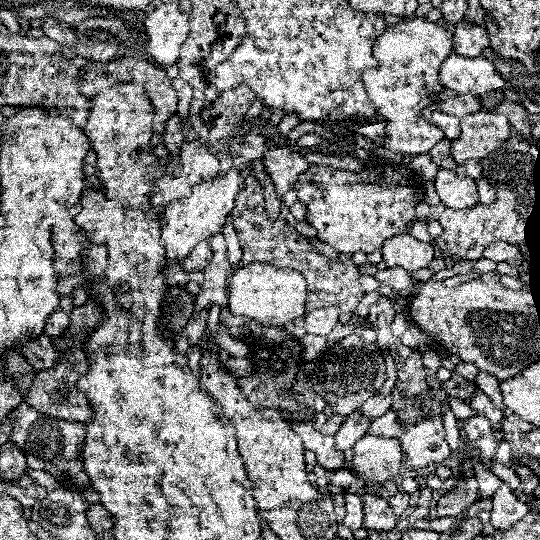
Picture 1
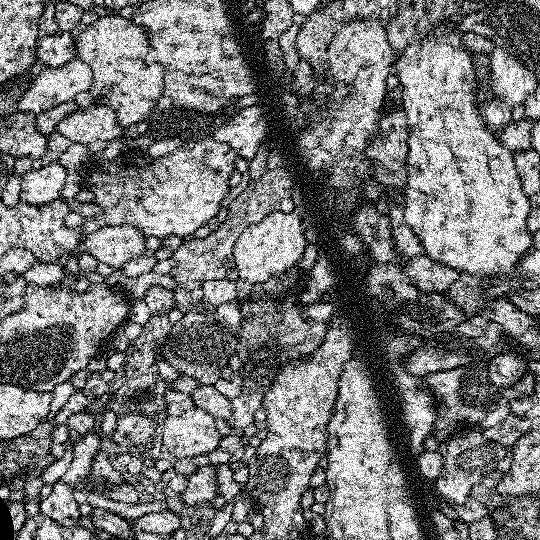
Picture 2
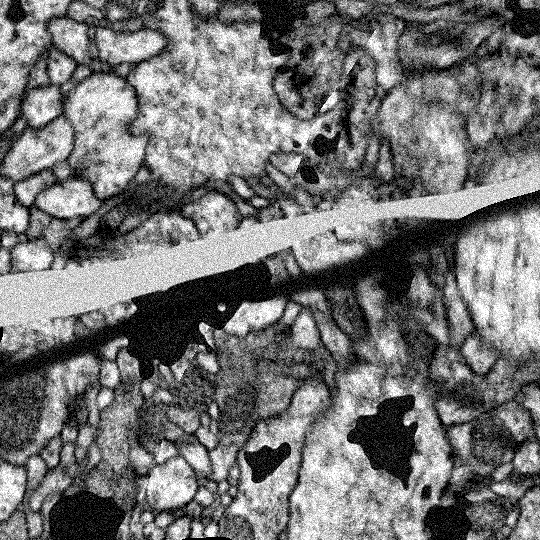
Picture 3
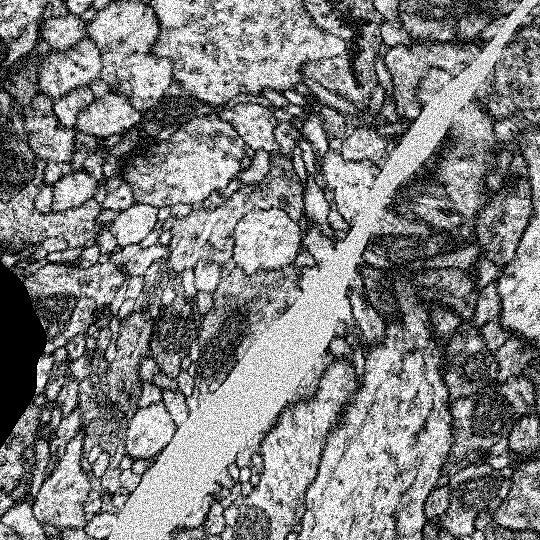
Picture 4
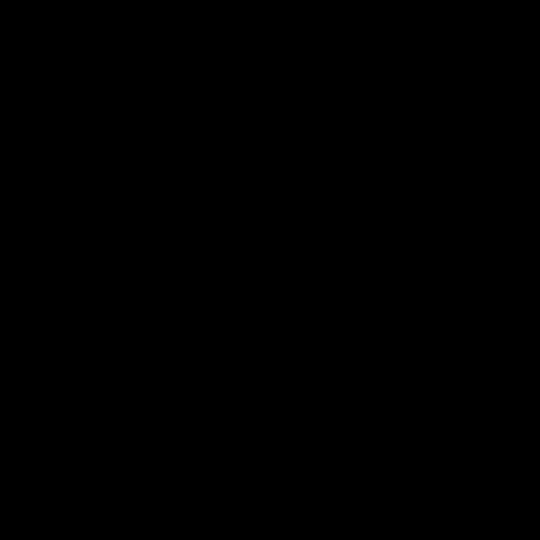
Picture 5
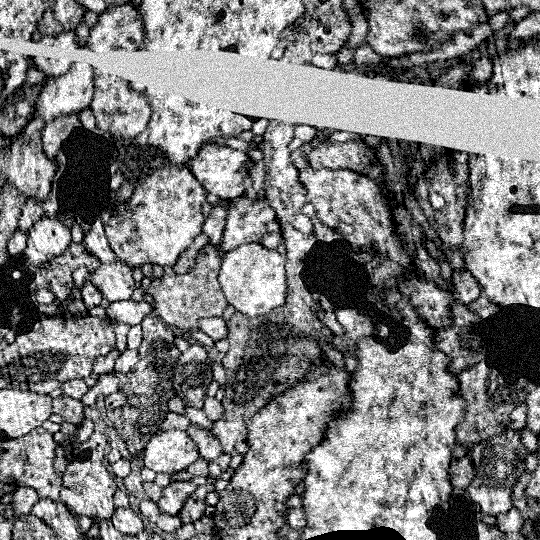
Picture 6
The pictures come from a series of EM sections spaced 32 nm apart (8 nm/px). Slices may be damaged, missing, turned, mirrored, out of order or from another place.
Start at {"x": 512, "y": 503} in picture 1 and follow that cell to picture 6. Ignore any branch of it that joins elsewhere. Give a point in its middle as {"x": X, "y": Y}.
{"x": 70, "y": 533}

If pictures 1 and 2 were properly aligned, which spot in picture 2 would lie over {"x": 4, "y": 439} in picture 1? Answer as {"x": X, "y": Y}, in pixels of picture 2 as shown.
{"x": 506, "y": 346}

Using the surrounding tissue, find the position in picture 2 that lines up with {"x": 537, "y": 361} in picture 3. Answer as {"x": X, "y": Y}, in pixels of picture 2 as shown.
{"x": 503, "y": 281}

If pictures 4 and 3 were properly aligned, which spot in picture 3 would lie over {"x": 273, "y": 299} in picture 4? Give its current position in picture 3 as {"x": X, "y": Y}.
{"x": 277, "y": 359}

